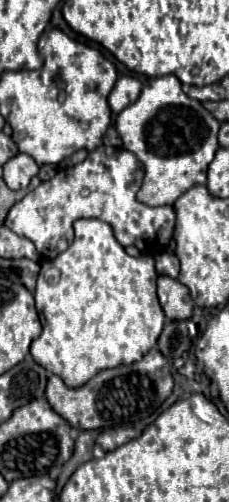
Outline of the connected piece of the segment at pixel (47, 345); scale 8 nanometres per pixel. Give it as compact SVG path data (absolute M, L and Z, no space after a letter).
M78 219L74 223L74 233L74 243L46 263L48 269L58 271L56 279L46 279L40 269L33 295L40 311L42 333L32 341L30 355L36 363L46 367L46 371L62 377L68 387L82 387L102 369L130 365L142 359L158 343L164 327L164 311L156 295L158 273L152 255L130 257L116 241L114 229L100 219Z

